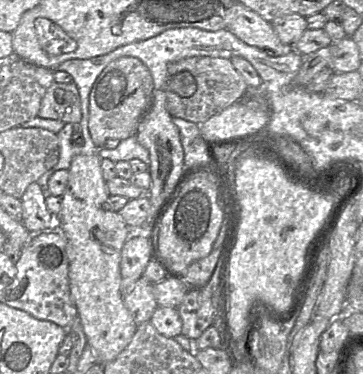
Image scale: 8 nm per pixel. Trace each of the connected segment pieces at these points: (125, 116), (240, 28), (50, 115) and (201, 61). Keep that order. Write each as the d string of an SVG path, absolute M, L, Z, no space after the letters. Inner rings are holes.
M124 56L109 63L95 80L89 94L88 128L93 143L104 148L109 139L122 141L135 135L149 109L153 90L151 73L139 59Z
M235 1L226 11L226 29L244 43L283 56L291 51L291 45L283 44L270 22L259 14Z
M53 82L47 89L38 113L40 118L78 123L81 120L79 91L74 82Z
M195 56L170 63L163 90L166 107L171 116L196 124L202 124L220 113L249 91L244 78L229 59L207 56Z

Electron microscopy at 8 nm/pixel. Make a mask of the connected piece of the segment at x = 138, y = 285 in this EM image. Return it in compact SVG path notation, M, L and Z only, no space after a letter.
M142 276L135 283L132 291L124 296L124 304L137 325L149 322L158 307L153 293L153 284L155 283Z

